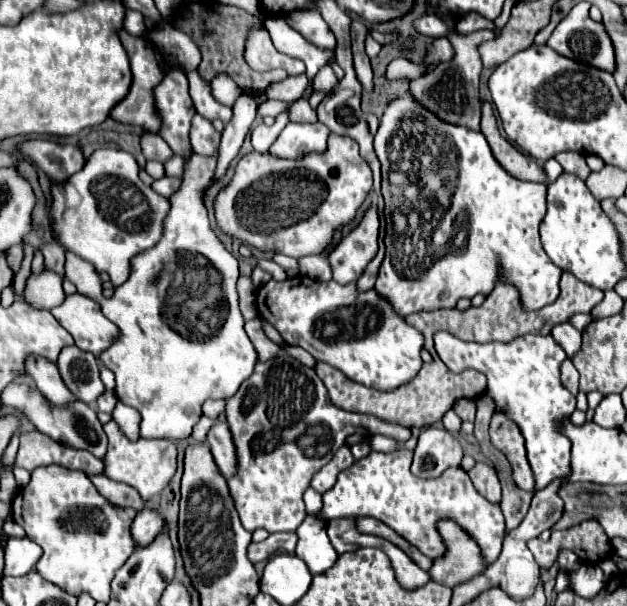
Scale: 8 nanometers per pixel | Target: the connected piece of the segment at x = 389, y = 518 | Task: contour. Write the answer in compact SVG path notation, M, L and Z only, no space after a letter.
M406 449L392 453L372 451L368 457L356 461L350 469L344 469L338 475L338 483L322 495L322 503L322 511L318 513L320 521L340 517L380 519L432 559L444 553L436 523L446 517L454 519L478 541L486 563L496 561L506 535L502 509L476 491L464 469L446 469L438 479L420 479L410 471L410 451Z

